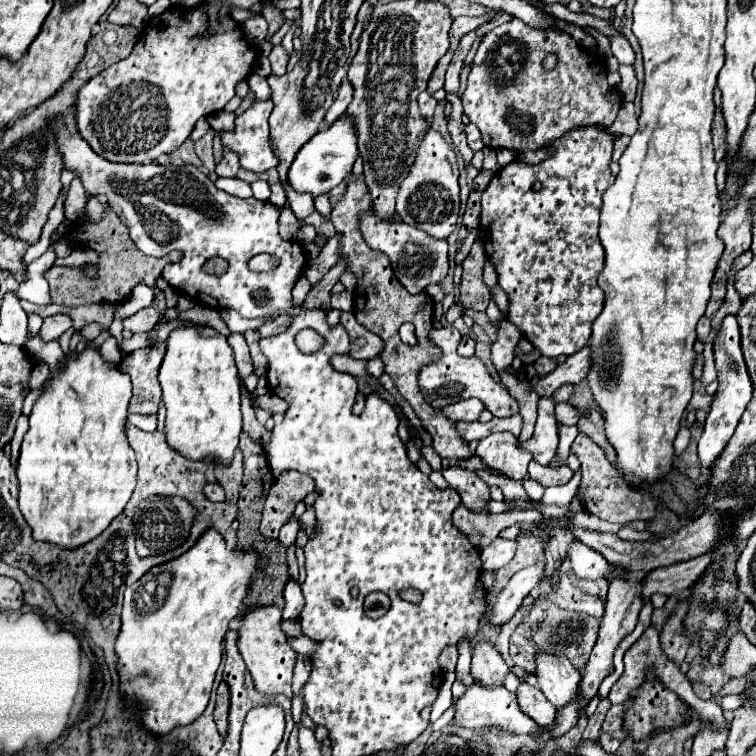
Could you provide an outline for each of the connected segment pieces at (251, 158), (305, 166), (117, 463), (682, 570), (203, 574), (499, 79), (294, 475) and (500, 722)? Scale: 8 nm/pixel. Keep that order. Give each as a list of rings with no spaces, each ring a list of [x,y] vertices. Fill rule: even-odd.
[[[254,100],[252,106],[236,116],[234,130],[222,132],[222,146],[236,152],[240,168],[250,172],[266,172],[278,166],[278,158],[268,142],[268,118],[272,100]]]
[[[342,116],[330,128],[318,132],[314,138],[310,138],[300,148],[300,152],[296,154],[296,158],[288,170],[288,184],[296,192],[308,192],[314,198],[328,194],[334,186],[338,186],[352,172],[352,164],[354,164],[356,156],[358,156],[358,146],[356,146],[354,122],[350,116]]]
[[[86,348],[74,358],[66,358],[64,368],[46,382],[44,394],[36,400],[30,416],[30,430],[20,448],[16,466],[20,492],[20,512],[32,528],[34,540],[48,542],[58,548],[80,548],[108,528],[114,516],[126,508],[136,486],[136,460],[126,440],[124,426],[128,418],[128,402],[132,398],[132,384],[128,374],[120,372],[114,364],[100,358],[100,352]]]
[[[708,556],[692,558],[680,564],[672,564],[668,568],[658,568],[648,574],[648,578],[642,584],[642,594],[644,598],[650,598],[654,592],[672,596],[680,590],[688,590],[696,580],[700,580],[700,572],[708,568]]]
[[[210,528],[192,550],[172,562],[154,566],[124,590],[124,606],[120,614],[122,626],[114,644],[116,670],[124,706],[138,718],[136,724],[142,730],[154,736],[166,736],[178,726],[192,724],[206,710],[222,658],[224,634],[230,630],[230,622],[240,614],[240,604],[246,598],[256,562],[256,552],[228,550],[224,538]]]
[[[514,18],[508,24],[490,30],[482,38],[468,76],[468,88],[462,94],[462,106],[470,122],[478,126],[484,146],[508,148],[522,154],[526,150],[540,150],[544,146],[550,146],[572,128],[594,124],[612,126],[622,106],[622,96],[618,89],[608,86],[606,64],[594,64],[590,54],[584,52],[570,34],[554,30],[534,30],[522,20]],[[548,54],[556,54],[556,74],[548,74],[542,66]]]
[[[294,470],[282,472],[268,492],[262,512],[260,534],[272,540],[278,538],[280,528],[292,518],[296,504],[302,502],[312,490],[314,490],[314,480],[310,476],[304,476]]]
[[[474,680],[470,686],[466,686],[466,692],[454,700],[454,708],[456,708],[456,714],[454,714],[454,724],[456,726],[464,726],[464,728],[472,728],[472,730],[478,730],[478,728],[504,728],[504,730],[510,730],[510,732],[516,732],[516,734],[530,734],[530,732],[536,732],[538,730],[538,724],[524,716],[524,712],[520,712],[518,704],[516,704],[516,696],[512,692],[508,692],[504,686],[500,688],[484,688],[478,680]]]

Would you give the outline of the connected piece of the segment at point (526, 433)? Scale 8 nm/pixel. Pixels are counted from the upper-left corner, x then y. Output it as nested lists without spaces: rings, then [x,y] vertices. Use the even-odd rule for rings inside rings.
[[[497,371],[501,382],[507,387],[510,395],[518,402],[519,414],[523,419],[523,428],[519,439],[526,441],[532,437],[534,426],[537,420],[538,394],[528,384],[520,382],[517,376],[505,371]]]

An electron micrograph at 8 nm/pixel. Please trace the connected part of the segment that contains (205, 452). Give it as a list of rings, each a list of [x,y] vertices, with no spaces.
[[[178,328],[166,340],[168,350],[162,360],[158,382],[166,406],[164,436],[168,446],[190,460],[210,460],[228,466],[242,432],[240,380],[234,366],[232,348],[226,336],[212,328]]]

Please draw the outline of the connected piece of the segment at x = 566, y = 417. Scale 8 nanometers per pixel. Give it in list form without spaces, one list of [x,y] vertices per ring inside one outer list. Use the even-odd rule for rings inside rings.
[[[566,402],[556,404],[556,420],[560,424],[576,424],[578,422],[578,416],[580,416],[580,412],[574,406],[570,406]]]

